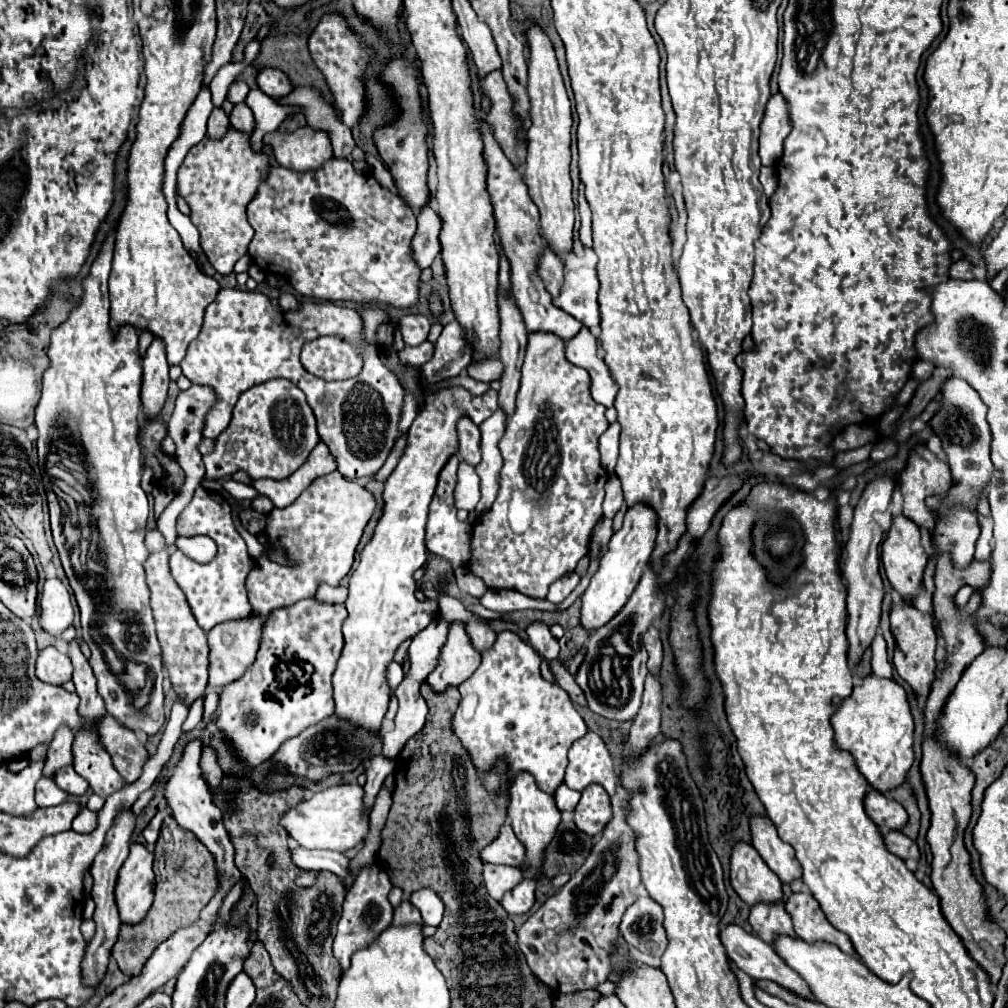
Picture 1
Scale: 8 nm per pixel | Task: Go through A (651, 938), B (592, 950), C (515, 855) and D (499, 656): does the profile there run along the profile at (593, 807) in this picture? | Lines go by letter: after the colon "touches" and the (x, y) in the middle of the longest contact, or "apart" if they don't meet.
A: apart
B: touches (609, 818)
C: apart
D: apart

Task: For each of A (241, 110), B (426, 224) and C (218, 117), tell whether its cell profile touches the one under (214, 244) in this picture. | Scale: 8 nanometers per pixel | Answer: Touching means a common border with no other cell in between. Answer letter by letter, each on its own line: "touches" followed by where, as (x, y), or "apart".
A: touches (239, 131)
B: apart
C: touches (218, 139)

